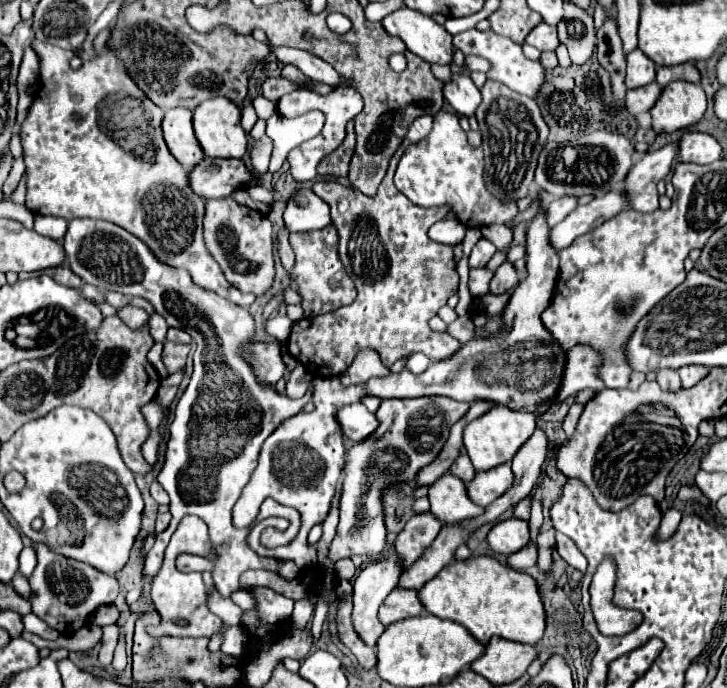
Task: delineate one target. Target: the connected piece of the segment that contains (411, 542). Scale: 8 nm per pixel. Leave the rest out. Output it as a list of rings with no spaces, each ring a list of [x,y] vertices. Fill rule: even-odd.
[[[419,513],[405,525],[405,531],[401,531],[395,543],[395,551],[399,555],[399,563],[403,571],[411,567],[419,559],[419,555],[423,555],[423,551],[437,537],[439,529],[441,523],[429,513]]]

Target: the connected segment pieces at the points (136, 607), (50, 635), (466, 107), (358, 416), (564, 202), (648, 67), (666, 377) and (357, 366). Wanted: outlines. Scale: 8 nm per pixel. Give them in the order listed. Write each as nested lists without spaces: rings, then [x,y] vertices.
[[[143,593],[143,595],[137,599],[137,603],[133,603],[129,609],[131,609],[131,613],[145,615],[145,613],[151,613],[151,611],[153,611],[153,601],[151,601],[149,595]]]
[[[27,613],[27,615],[23,615],[23,627],[27,629],[27,631],[31,631],[31,633],[35,633],[35,635],[39,635],[39,637],[43,637],[46,640],[56,640],[56,637],[59,637],[58,631],[53,631],[51,627],[47,627],[37,615],[33,615],[33,613]]]
[[[453,73],[451,81],[443,85],[443,95],[449,101],[449,105],[465,117],[475,115],[475,109],[479,107],[479,89],[465,73]]]
[[[351,403],[337,411],[337,423],[347,439],[359,441],[371,435],[371,431],[375,431],[379,421],[375,419],[373,413],[367,411],[363,403]]]
[[[577,197],[553,199],[547,205],[547,223],[549,223],[549,227],[555,227],[557,223],[561,223],[575,207],[577,207]]]
[[[641,49],[631,51],[627,55],[627,77],[625,77],[627,89],[637,89],[649,85],[651,81],[655,81],[655,63],[647,59],[647,55]]]
[[[661,369],[657,371],[657,383],[665,389],[665,391],[677,391],[681,387],[679,381],[679,373],[675,369]]]
[[[367,349],[355,357],[355,363],[339,379],[343,385],[359,385],[359,383],[367,383],[371,377],[387,377],[387,375],[389,369],[381,363],[379,355]]]

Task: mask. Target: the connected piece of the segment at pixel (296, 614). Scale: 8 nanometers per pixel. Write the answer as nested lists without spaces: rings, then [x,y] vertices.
[[[301,599],[295,603],[295,609],[293,609],[293,619],[295,619],[295,627],[297,629],[305,629],[313,617],[313,603],[311,599]]]

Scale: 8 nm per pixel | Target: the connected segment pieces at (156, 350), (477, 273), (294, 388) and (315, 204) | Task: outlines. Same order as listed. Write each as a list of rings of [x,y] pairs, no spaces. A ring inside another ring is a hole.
[[[155,343],[155,345],[151,347],[151,351],[149,351],[149,361],[153,363],[153,367],[155,367],[163,377],[167,377],[167,369],[165,369],[165,365],[163,365],[163,361],[161,361],[161,351],[163,351],[163,343]]]
[[[471,269],[469,271],[469,293],[473,299],[489,293],[491,277],[493,277],[493,271],[489,269]]]
[[[298,362],[296,368],[291,372],[291,375],[286,383],[286,394],[289,398],[297,399],[304,396],[308,389],[308,382],[311,379],[310,374],[303,365]]]
[[[301,189],[289,199],[283,213],[283,221],[289,233],[323,229],[331,223],[329,205],[311,189]]]

